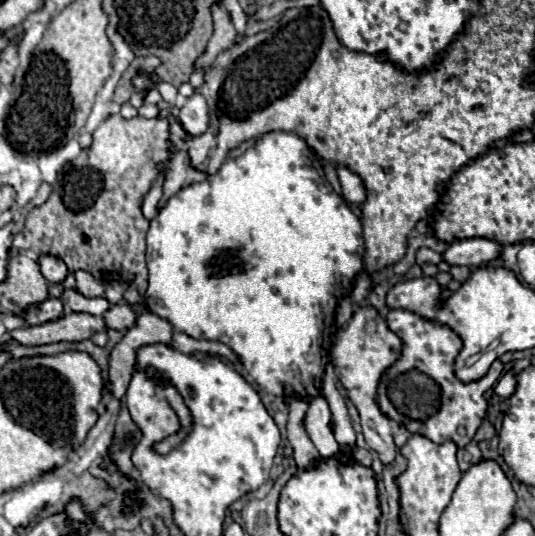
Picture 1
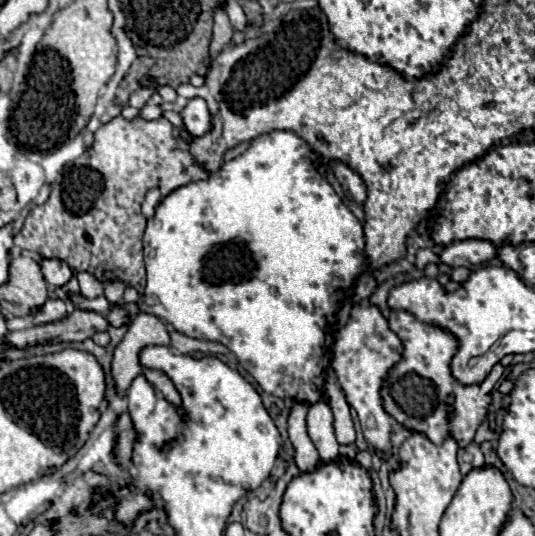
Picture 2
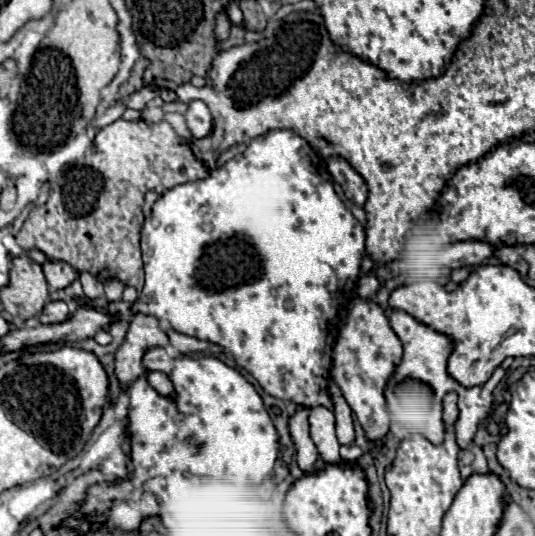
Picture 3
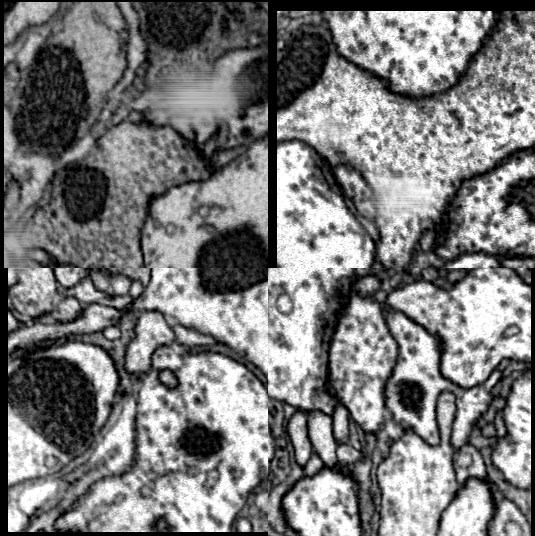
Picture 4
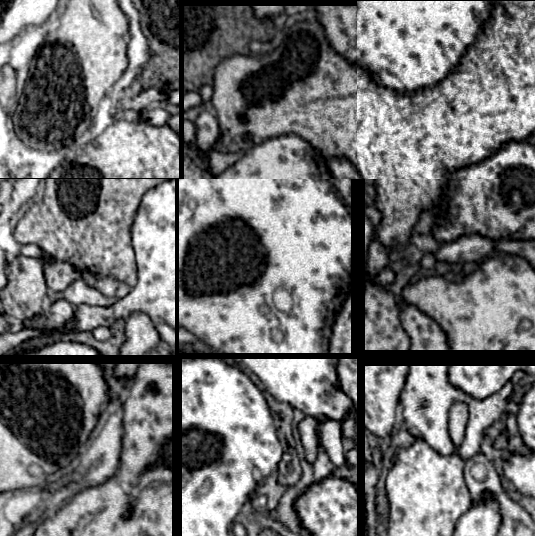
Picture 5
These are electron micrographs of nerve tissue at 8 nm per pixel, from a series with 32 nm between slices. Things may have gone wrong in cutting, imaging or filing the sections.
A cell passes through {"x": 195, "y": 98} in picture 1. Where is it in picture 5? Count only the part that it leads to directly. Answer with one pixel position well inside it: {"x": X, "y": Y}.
{"x": 209, "y": 131}

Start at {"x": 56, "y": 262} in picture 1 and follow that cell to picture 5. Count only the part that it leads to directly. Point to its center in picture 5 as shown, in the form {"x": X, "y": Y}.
{"x": 59, "y": 276}

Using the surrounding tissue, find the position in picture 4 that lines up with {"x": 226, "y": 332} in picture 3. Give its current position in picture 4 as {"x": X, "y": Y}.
{"x": 234, "y": 328}

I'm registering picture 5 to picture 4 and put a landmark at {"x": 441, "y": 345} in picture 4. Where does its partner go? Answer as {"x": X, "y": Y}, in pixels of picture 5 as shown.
{"x": 453, "y": 338}

